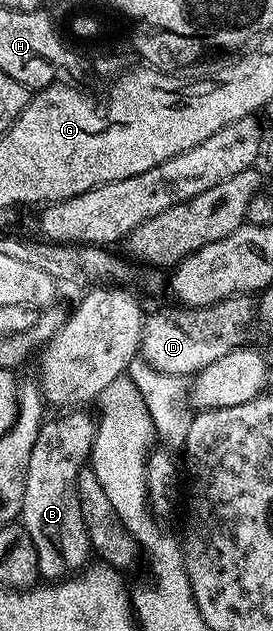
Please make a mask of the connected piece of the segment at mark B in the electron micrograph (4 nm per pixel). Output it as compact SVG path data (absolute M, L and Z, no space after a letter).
M65 415L62 419L51 420L50 423L49 420L42 422L39 437L35 437L35 445L31 449L31 457L25 474L25 492L19 523L35 545L42 580L60 581L66 578L70 572L80 568L86 562L86 560L84 561L85 555L90 552L91 544L81 516L81 506L77 500L76 489L81 468L86 466L87 460L92 456L93 439L96 436L97 424L94 416L92 418L89 415Z

